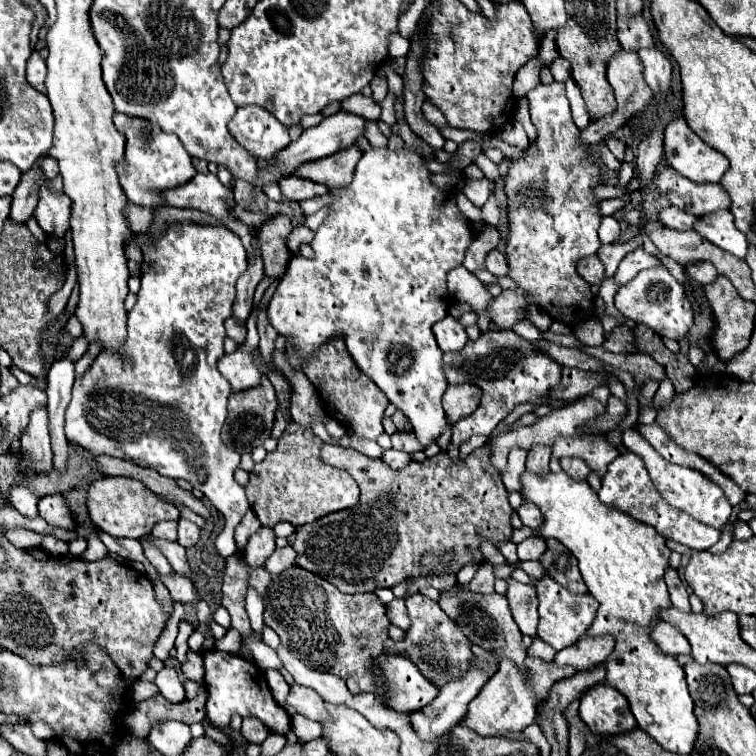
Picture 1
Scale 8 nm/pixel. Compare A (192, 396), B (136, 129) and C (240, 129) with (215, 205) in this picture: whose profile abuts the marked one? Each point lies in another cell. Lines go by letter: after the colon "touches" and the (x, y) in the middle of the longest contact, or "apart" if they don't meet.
A: touches (237, 236)
B: touches (176, 187)
C: apart

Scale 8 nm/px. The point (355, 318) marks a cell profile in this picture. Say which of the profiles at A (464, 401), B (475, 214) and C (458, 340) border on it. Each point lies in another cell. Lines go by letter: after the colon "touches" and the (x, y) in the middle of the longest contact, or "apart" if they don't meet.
A: touches (442, 404)
B: touches (459, 208)
C: touches (434, 334)

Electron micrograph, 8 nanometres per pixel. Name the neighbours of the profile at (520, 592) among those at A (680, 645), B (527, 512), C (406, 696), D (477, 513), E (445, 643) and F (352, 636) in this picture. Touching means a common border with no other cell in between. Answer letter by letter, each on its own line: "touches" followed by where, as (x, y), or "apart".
A: apart
B: apart
C: apart
D: apart
E: apart
F: apart

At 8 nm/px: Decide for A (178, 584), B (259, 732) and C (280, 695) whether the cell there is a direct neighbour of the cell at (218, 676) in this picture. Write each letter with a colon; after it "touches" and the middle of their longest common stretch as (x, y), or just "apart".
A: apart
B: touches (259, 720)
C: touches (271, 691)

